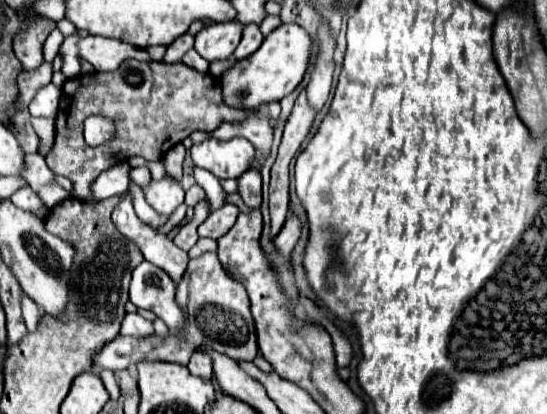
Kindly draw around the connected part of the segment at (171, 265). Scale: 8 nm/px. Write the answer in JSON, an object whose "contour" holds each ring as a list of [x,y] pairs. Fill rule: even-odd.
{"contour":[[[126,191],[122,195],[122,201],[112,211],[112,221],[116,223],[118,231],[128,237],[136,247],[144,253],[144,259],[158,265],[160,269],[168,271],[172,275],[174,283],[180,283],[186,267],[188,267],[188,253],[176,247],[168,235],[158,233],[150,225],[142,223],[134,211],[132,195]]]}

